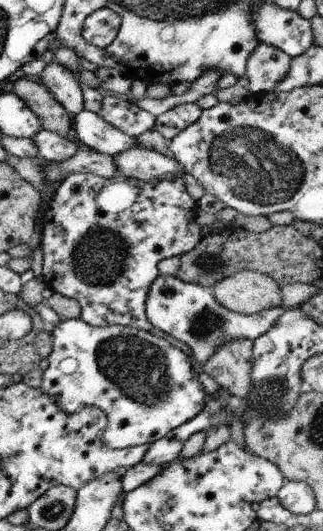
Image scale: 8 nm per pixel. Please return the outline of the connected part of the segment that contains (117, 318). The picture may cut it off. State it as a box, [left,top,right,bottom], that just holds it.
[39,173,201,332]

